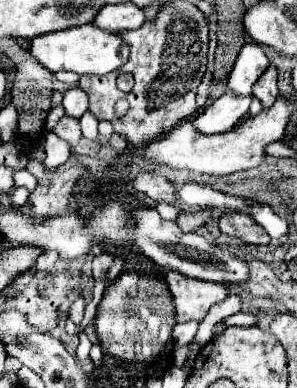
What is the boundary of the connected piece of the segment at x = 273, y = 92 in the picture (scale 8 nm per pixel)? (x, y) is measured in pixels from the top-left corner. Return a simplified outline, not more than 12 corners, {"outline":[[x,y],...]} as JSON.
{"outline":[[269,65],[253,95],[269,109],[277,93],[277,67]]}

